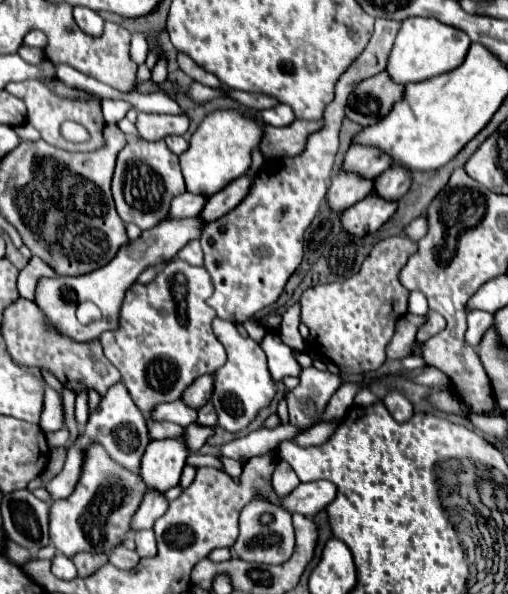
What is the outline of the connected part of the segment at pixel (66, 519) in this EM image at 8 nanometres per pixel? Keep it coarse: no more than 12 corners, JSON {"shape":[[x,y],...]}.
{"shape":[[100,444],[84,478],[50,506],[68,558],[110,554],[132,530],[142,478]]}

